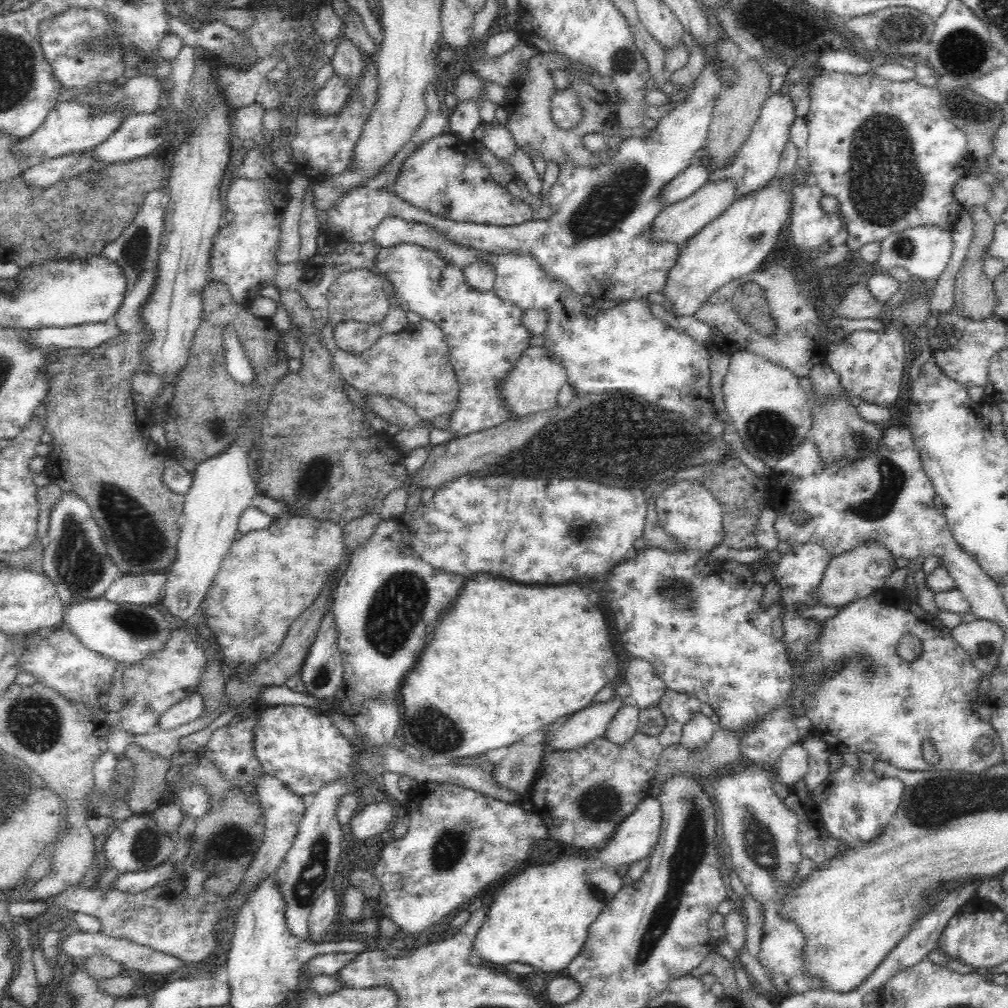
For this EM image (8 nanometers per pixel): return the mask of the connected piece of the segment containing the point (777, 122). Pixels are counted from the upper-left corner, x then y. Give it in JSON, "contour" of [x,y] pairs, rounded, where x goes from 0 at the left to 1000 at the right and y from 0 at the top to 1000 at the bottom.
{"contour":[[[770,90],[770,93],[762,95],[755,107],[750,123],[747,123],[743,136],[733,149],[728,161],[718,168],[707,168],[702,171],[700,182],[724,178],[728,182],[728,193],[730,197],[742,194],[751,188],[761,186],[761,183],[771,175],[771,169],[775,158],[776,149],[782,141],[782,129],[788,121],[788,107],[779,94]]]}

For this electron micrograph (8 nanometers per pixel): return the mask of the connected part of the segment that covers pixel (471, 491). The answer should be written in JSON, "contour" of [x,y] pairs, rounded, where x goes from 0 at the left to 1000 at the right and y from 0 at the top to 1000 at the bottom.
{"contour":[[[460,471],[452,476],[441,478],[431,490],[430,496],[424,501],[419,498],[414,503],[413,508],[400,509],[392,513],[395,524],[399,529],[400,536],[413,547],[421,558],[429,561],[431,565],[435,564],[442,568],[448,568],[458,571],[462,569],[476,569],[484,567],[488,571],[498,571],[506,573],[510,577],[518,579],[554,579],[554,577],[563,577],[567,573],[595,573],[602,569],[611,562],[620,556],[619,551],[625,544],[628,544],[629,537],[633,532],[638,532],[638,524],[641,518],[641,500],[638,486],[633,484],[615,484],[607,481],[593,479],[587,476],[579,475],[557,475],[556,473],[536,473],[529,475],[524,473],[506,473],[504,471],[484,471],[481,473],[472,473],[472,471]]]}

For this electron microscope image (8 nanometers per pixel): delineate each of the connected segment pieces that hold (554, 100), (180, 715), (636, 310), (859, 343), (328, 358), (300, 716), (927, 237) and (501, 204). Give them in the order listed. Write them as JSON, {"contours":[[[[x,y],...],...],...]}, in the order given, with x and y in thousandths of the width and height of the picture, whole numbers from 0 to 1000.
{"contours":[[[[568,85],[550,87],[546,93],[546,116],[554,128],[563,129],[578,121],[578,107]]],[[[194,687],[163,706],[163,709],[159,710],[159,713],[156,715],[155,724],[179,722],[179,720],[195,714],[201,708],[201,693],[199,688]]],[[[394,215],[383,216],[373,226],[371,241],[379,245],[395,244],[397,242],[409,242],[419,244],[424,248],[433,250],[442,261],[446,261],[457,268],[468,261],[486,261],[491,267],[491,283],[489,290],[496,297],[504,299],[518,310],[525,308],[544,310],[544,321],[539,331],[537,345],[544,349],[544,353],[555,357],[556,362],[562,368],[562,380],[568,386],[568,394],[579,392],[592,392],[608,387],[625,388],[628,392],[639,394],[643,399],[657,400],[656,404],[675,411],[679,419],[685,419],[694,426],[694,431],[702,431],[704,422],[710,416],[710,409],[704,395],[704,361],[705,353],[703,339],[692,340],[681,327],[673,328],[670,324],[663,323],[650,315],[645,311],[643,300],[640,297],[617,299],[613,303],[603,306],[598,313],[589,312],[586,305],[575,299],[575,294],[569,288],[563,287],[563,283],[556,281],[554,277],[546,275],[538,269],[536,261],[524,251],[492,252],[486,249],[476,249],[468,245],[458,245],[446,237],[435,227],[425,222],[404,220]]],[[[882,320],[880,327],[854,327],[844,329],[833,341],[819,343],[819,359],[825,364],[825,367],[831,372],[833,382],[837,384],[837,389],[841,393],[848,393],[854,396],[854,399],[865,400],[871,403],[881,405],[889,399],[895,385],[897,377],[897,367],[901,350],[898,347],[897,335],[895,334],[895,323],[891,320]]],[[[282,288],[279,291],[276,300],[282,302],[285,308],[285,313],[288,317],[288,323],[290,327],[294,327],[297,330],[296,339],[300,342],[300,353],[298,355],[298,364],[292,368],[286,368],[278,377],[276,381],[271,385],[270,393],[268,394],[265,407],[263,409],[262,415],[258,419],[258,432],[254,437],[253,448],[254,449],[254,466],[256,467],[256,472],[253,475],[253,483],[255,489],[268,493],[276,498],[281,498],[285,504],[290,504],[290,506],[296,506],[293,508],[286,508],[288,511],[296,512],[308,512],[312,515],[319,517],[329,517],[337,521],[341,521],[352,514],[357,514],[358,512],[367,510],[369,508],[376,508],[379,506],[380,499],[387,489],[392,488],[394,485],[399,484],[404,475],[405,467],[400,459],[400,452],[397,448],[383,448],[380,450],[377,447],[377,442],[375,442],[375,431],[371,433],[373,428],[365,416],[363,416],[361,410],[357,405],[353,404],[345,396],[343,392],[343,386],[341,385],[340,373],[337,371],[337,368],[331,363],[330,354],[327,352],[327,349],[323,346],[322,340],[318,337],[317,328],[315,325],[313,325],[313,321],[310,317],[310,313],[308,312],[306,303],[302,300],[300,293],[297,289],[294,288]]],[[[274,699],[259,705],[251,723],[252,747],[264,768],[273,770],[281,779],[296,790],[313,789],[320,780],[340,773],[350,764],[353,737],[343,733],[337,724],[327,716],[324,706],[315,701],[302,699]]],[[[931,224],[903,226],[877,236],[873,240],[873,253],[867,262],[875,272],[881,272],[884,266],[893,265],[899,268],[906,279],[926,281],[940,263],[944,246],[943,228],[933,227]]],[[[448,131],[421,139],[393,174],[391,193],[430,214],[449,220],[509,224],[528,219],[529,208],[524,202],[508,195],[502,187],[488,180],[484,168],[474,158],[470,143],[459,140]]]]}

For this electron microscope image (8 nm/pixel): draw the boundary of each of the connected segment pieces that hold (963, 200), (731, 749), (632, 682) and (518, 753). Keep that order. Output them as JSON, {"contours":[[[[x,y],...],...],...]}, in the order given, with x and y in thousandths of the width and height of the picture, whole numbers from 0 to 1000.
{"contours":[[[[963,172],[956,174],[948,181],[945,191],[956,208],[977,205],[986,194],[985,187]]],[[[711,722],[706,730],[706,734],[701,739],[698,739],[696,746],[687,746],[687,748],[684,748],[684,745],[676,736],[661,741],[661,744],[657,746],[657,750],[655,750],[655,754],[653,754],[652,768],[646,776],[643,790],[654,794],[654,788],[659,777],[669,769],[681,769],[681,771],[687,771],[687,773],[695,775],[709,765],[714,766],[722,760],[726,760],[735,751],[734,737],[732,737],[734,732],[735,730],[731,726],[721,726],[721,724]]],[[[627,652],[623,655],[620,673],[627,684],[623,695],[634,704],[649,702],[659,692],[662,682],[649,667],[647,658]]],[[[514,735],[502,744],[504,746],[499,748],[497,756],[491,758],[486,769],[496,783],[514,787],[517,794],[524,786],[532,764],[544,743],[538,736],[525,740]]]]}

